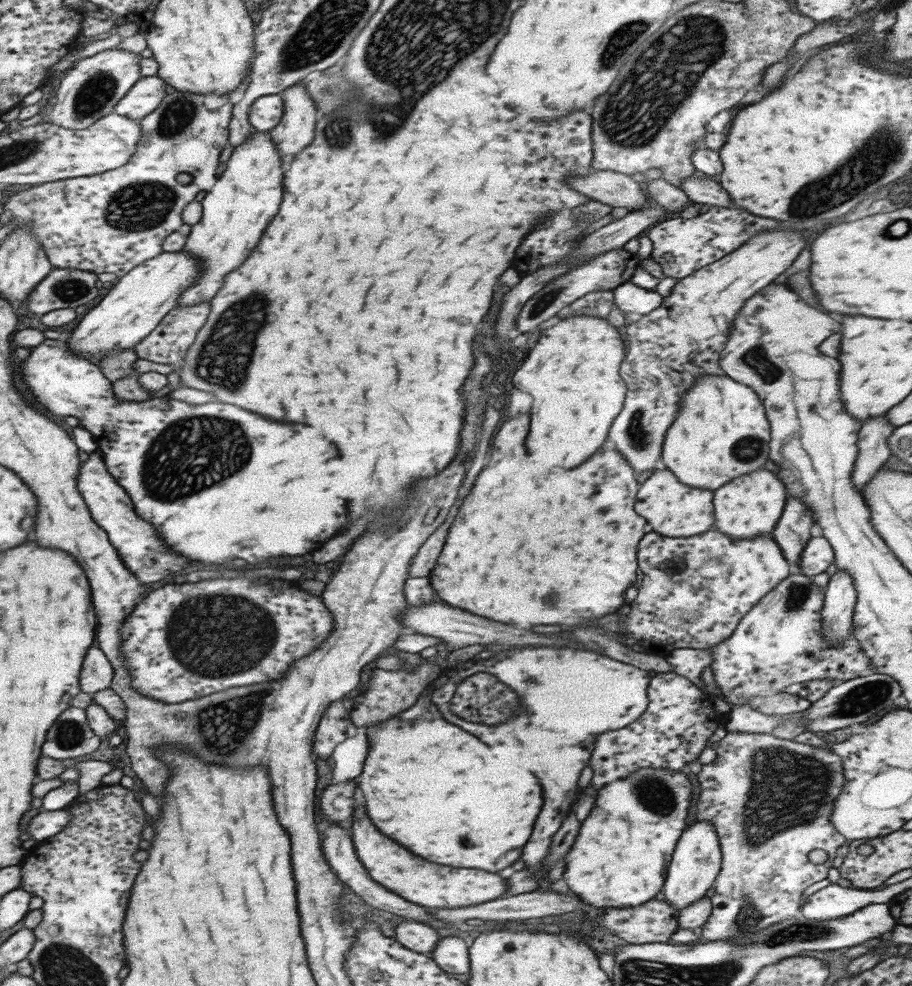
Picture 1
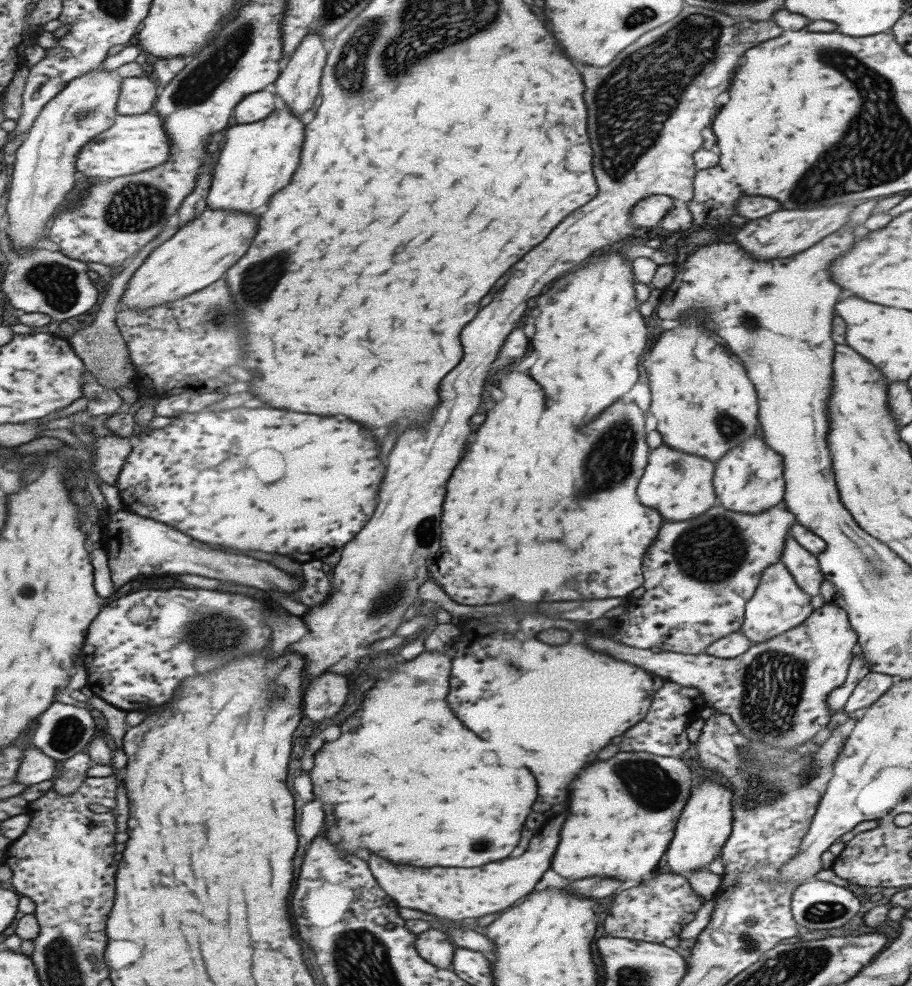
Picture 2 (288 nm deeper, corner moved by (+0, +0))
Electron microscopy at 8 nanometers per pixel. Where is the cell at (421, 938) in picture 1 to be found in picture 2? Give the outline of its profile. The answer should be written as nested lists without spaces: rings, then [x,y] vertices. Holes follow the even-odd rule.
[[[425,930],[415,934],[415,950],[423,960],[427,960],[429,964],[437,968],[451,966],[449,962],[453,956],[453,946],[447,942],[445,932]]]

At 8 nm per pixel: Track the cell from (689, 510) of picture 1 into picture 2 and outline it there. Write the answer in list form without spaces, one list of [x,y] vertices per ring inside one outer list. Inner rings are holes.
[[[659,446],[657,450],[649,452],[645,472],[637,484],[637,500],[639,504],[659,510],[659,516],[673,522],[693,520],[717,504],[715,488],[711,488],[711,476],[715,474],[715,464],[703,460],[699,456],[675,452],[673,448]]]

